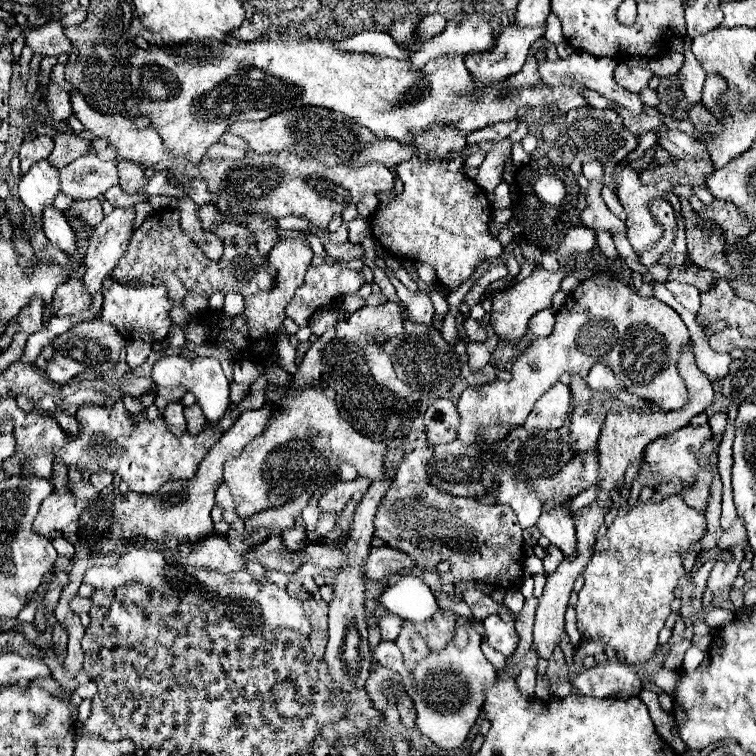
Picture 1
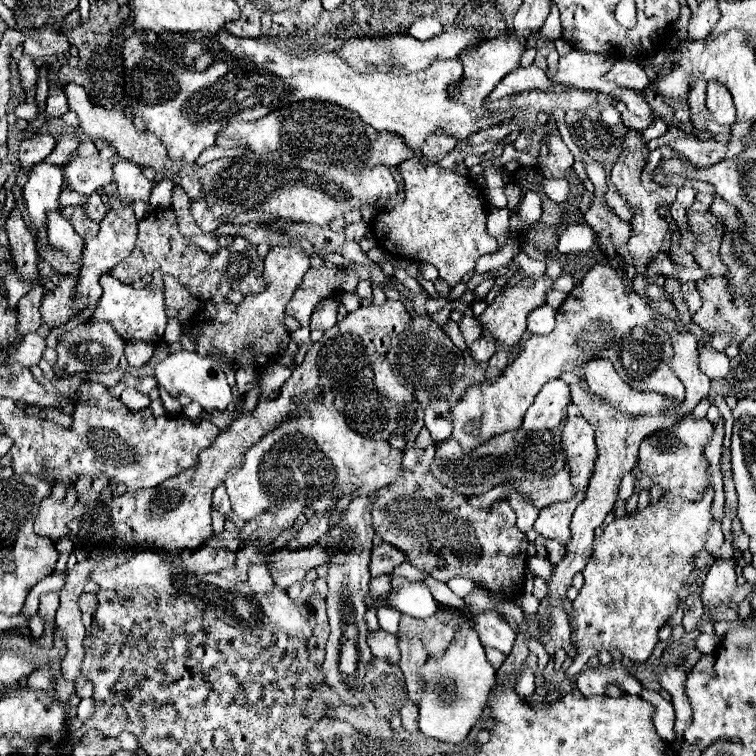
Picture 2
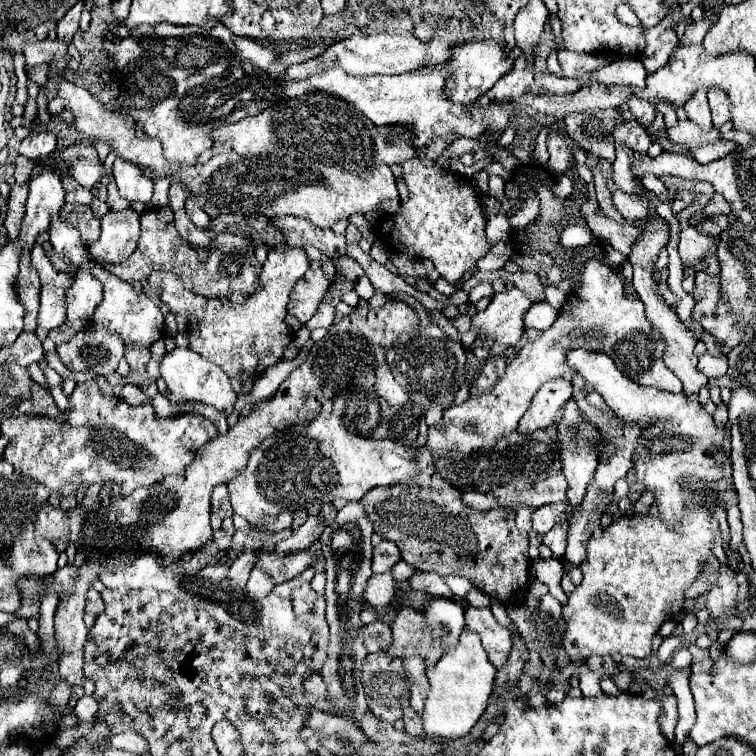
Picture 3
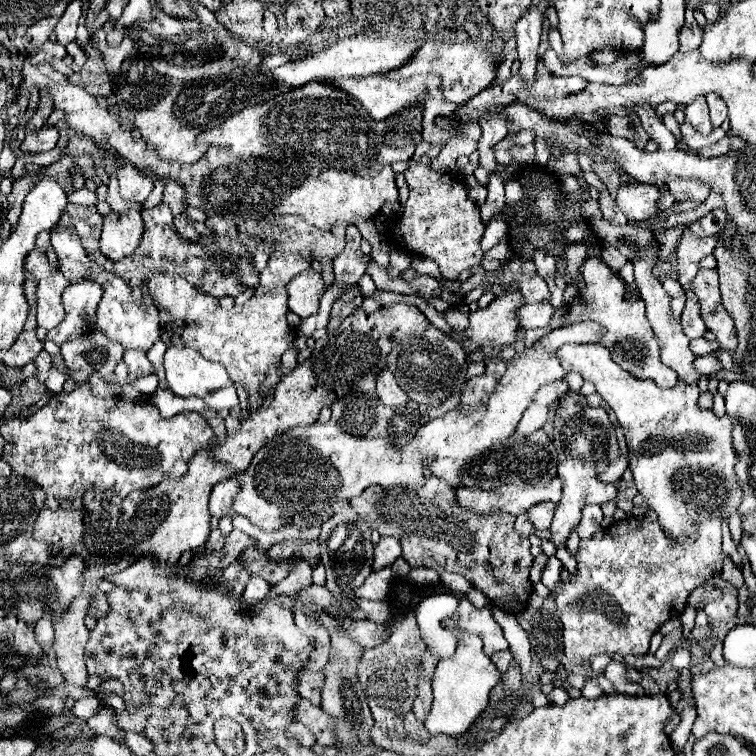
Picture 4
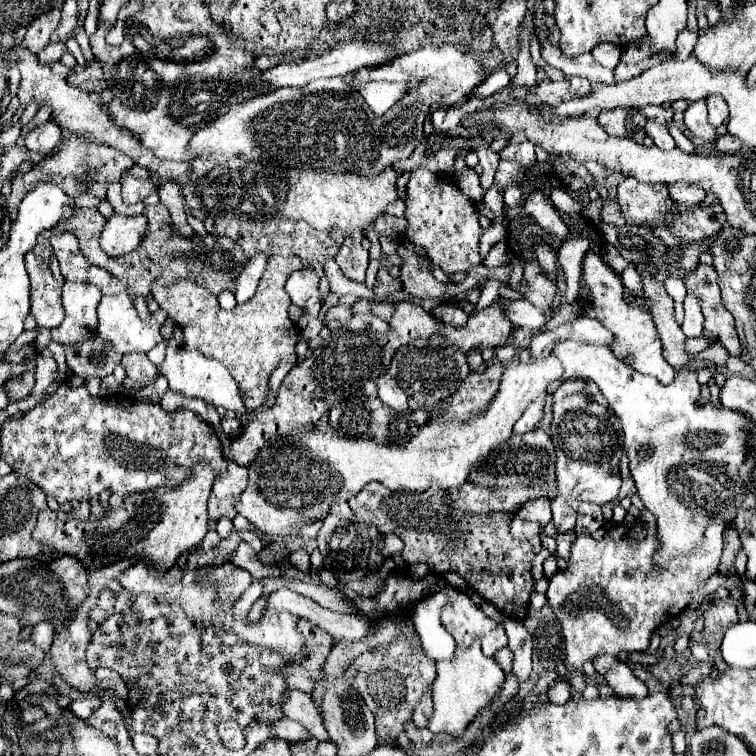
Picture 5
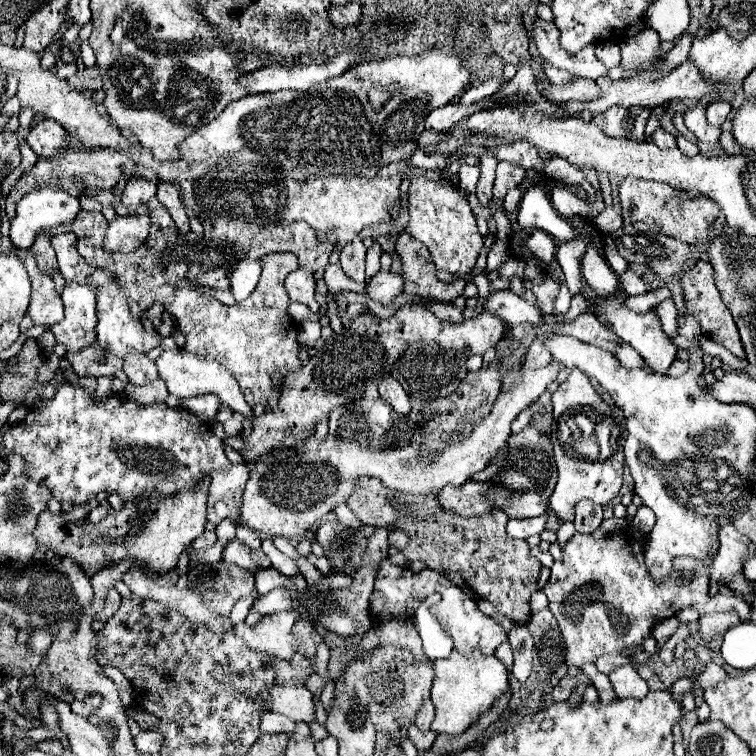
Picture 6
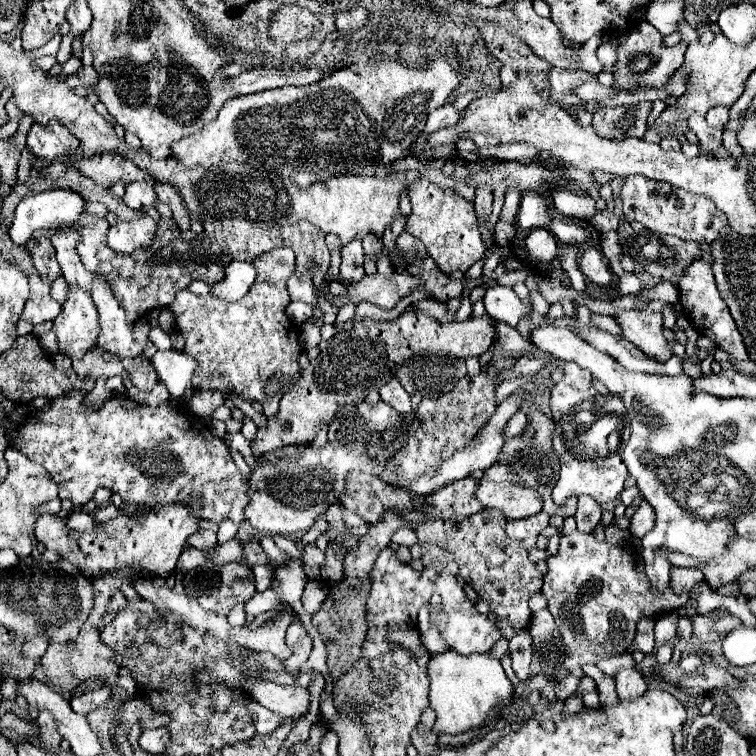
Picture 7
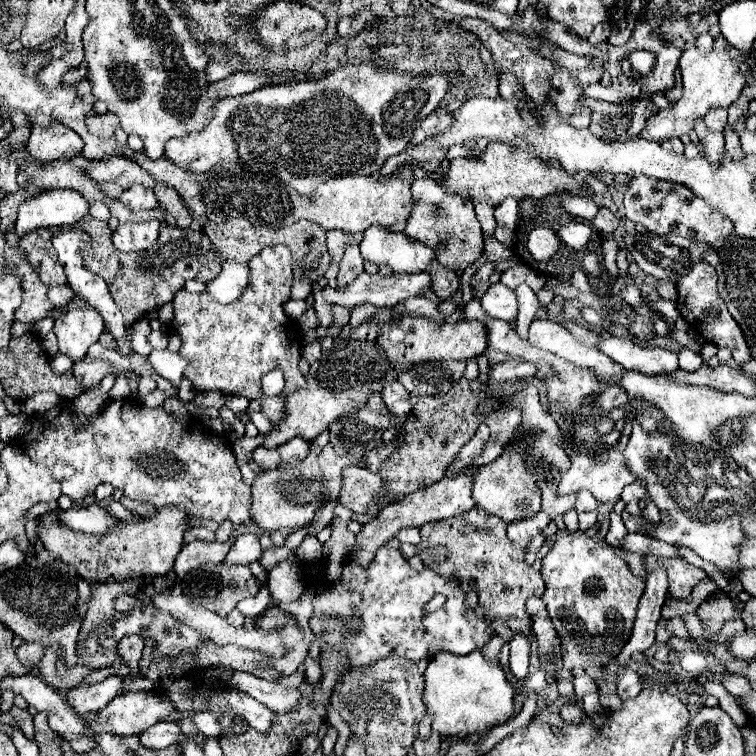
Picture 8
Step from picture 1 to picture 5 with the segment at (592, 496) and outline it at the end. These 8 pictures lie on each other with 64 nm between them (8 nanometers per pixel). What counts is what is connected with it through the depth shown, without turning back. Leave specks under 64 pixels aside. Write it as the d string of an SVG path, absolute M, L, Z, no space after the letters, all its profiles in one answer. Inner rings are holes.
M547 498L530 500L530 502L522 504L522 506L514 512L514 516L516 516L516 518L522 518L522 520L542 522L542 526L544 526L544 524L547 524L550 518L552 518L550 500Z

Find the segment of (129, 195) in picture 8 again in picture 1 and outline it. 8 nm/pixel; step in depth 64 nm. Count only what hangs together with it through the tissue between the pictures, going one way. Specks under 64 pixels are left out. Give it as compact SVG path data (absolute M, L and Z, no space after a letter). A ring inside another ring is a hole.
M122 160L122 162L118 162L116 168L118 168L120 186L126 194L140 194L142 188L148 184L148 178L144 176L144 168L140 164Z

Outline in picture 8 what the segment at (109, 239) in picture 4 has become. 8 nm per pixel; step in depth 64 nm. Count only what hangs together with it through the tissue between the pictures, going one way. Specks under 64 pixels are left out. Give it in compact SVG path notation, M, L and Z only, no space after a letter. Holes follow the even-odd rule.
M148 220L140 224L120 224L112 234L112 242L120 252L148 250L156 244L158 232L160 220Z

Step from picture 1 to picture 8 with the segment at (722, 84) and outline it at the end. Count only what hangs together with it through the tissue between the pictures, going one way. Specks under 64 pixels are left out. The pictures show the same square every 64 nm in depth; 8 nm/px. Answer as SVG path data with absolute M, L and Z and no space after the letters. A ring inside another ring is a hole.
M714 108L704 116L704 124L708 128L716 128L716 130L724 130L726 126L726 108Z

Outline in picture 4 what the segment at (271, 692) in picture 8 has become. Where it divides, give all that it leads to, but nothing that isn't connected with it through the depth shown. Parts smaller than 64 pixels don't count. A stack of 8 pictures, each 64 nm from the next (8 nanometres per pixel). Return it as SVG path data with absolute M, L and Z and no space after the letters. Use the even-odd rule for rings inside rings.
M298 698L296 706L294 706L294 718L298 722L302 722L316 738L316 742L320 746L336 746L334 736L332 736L332 718L326 716L318 706L314 706L310 700L306 698Z

